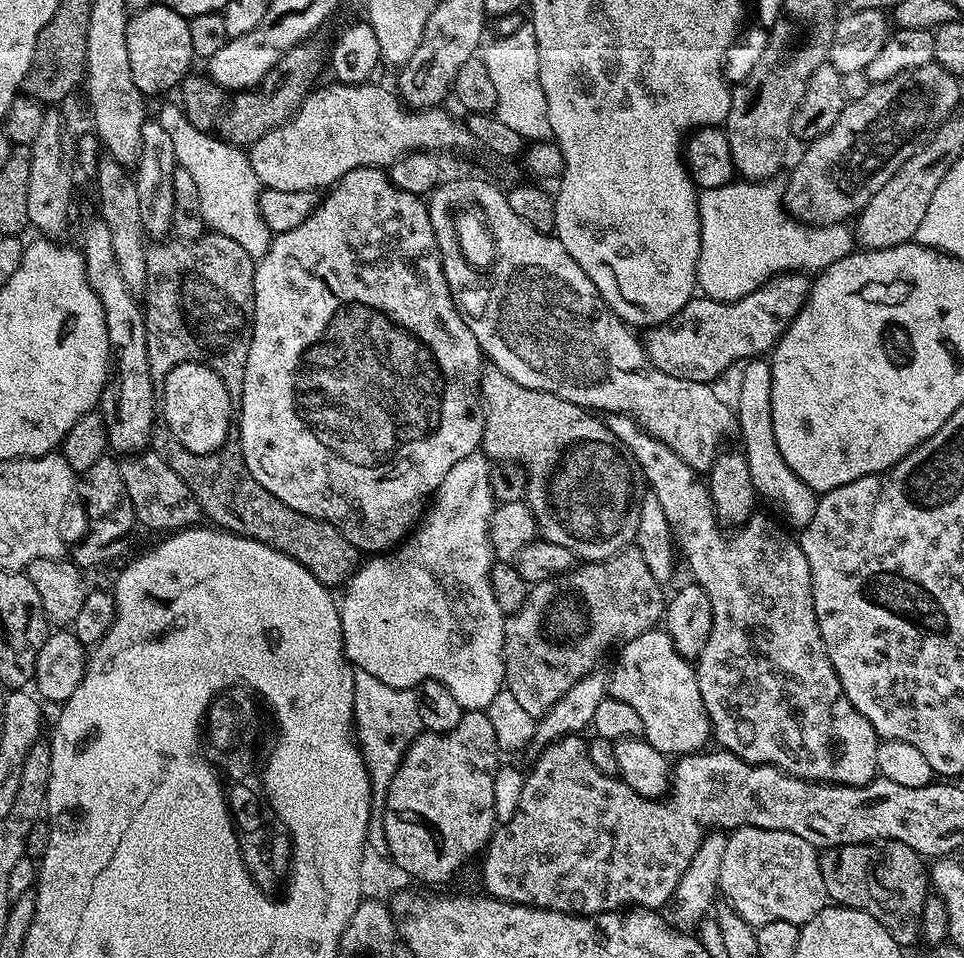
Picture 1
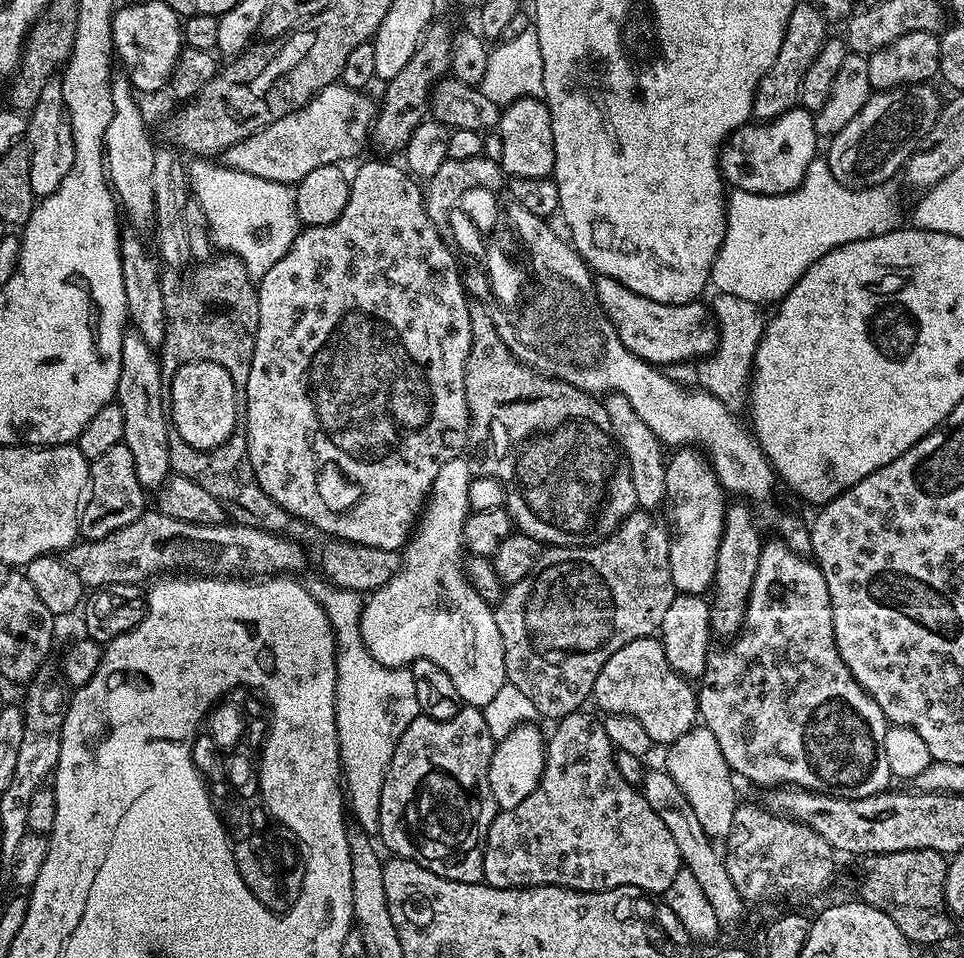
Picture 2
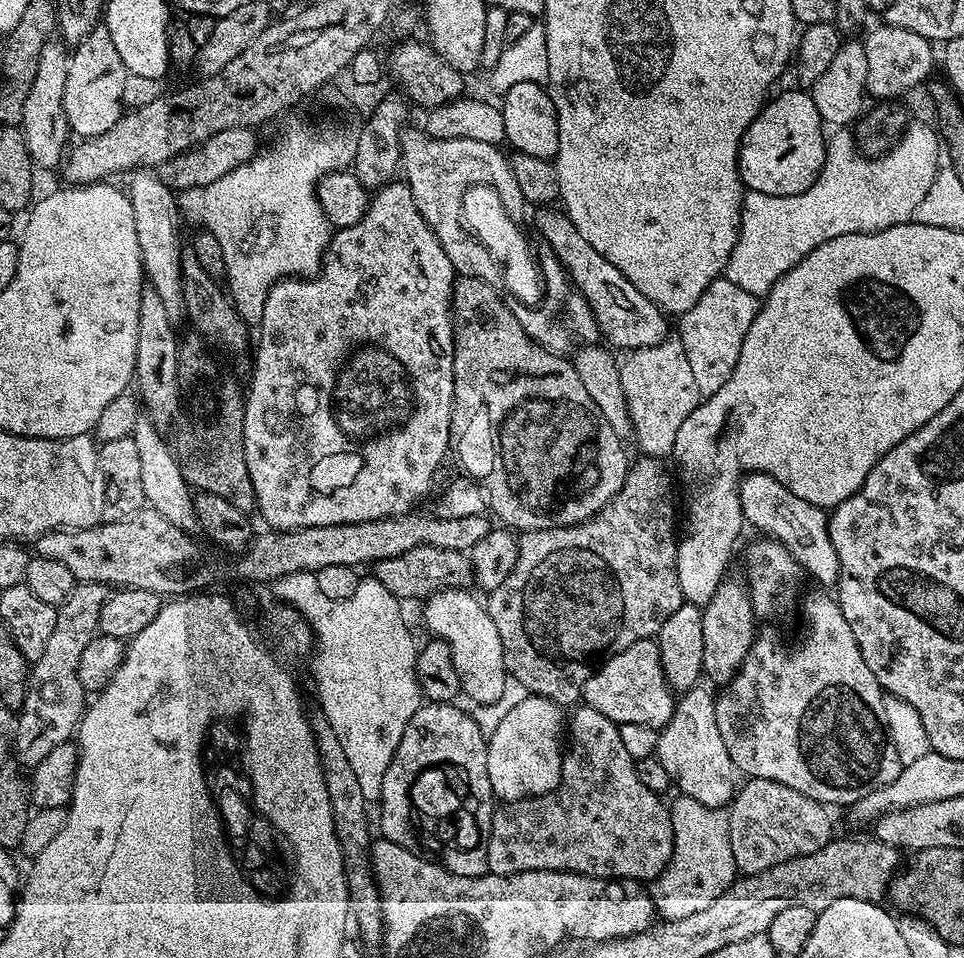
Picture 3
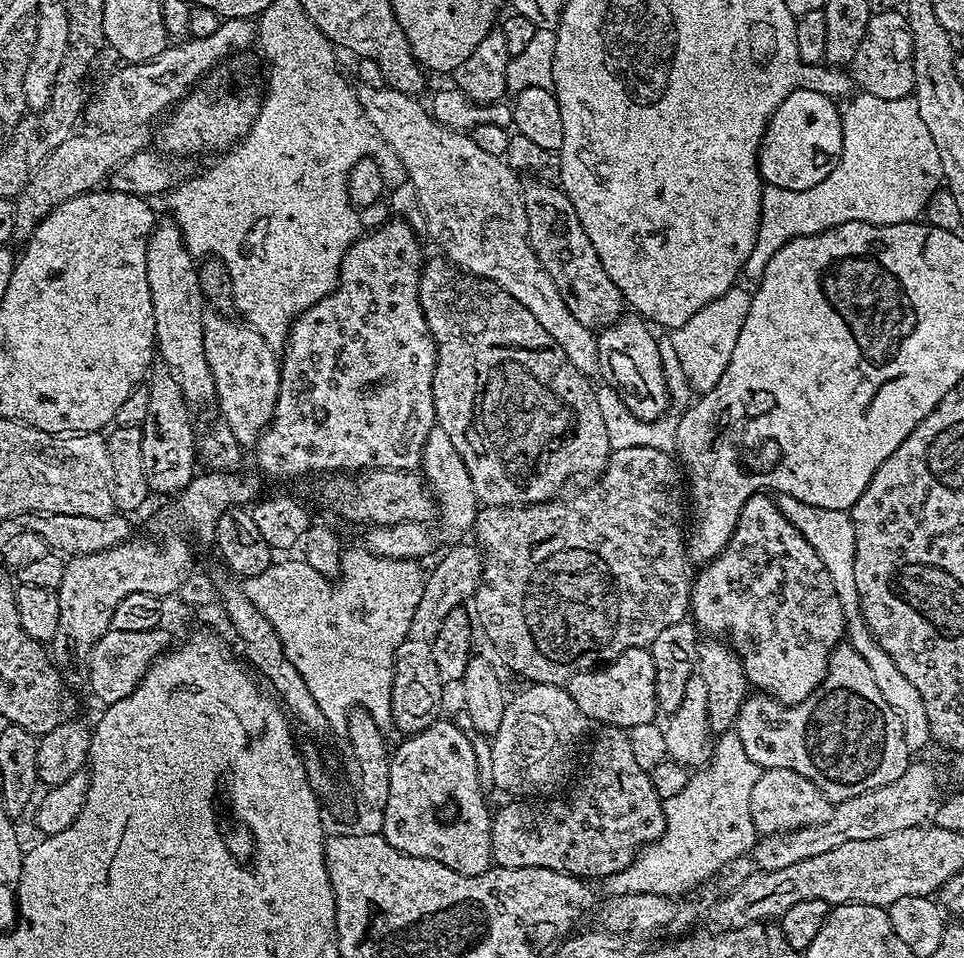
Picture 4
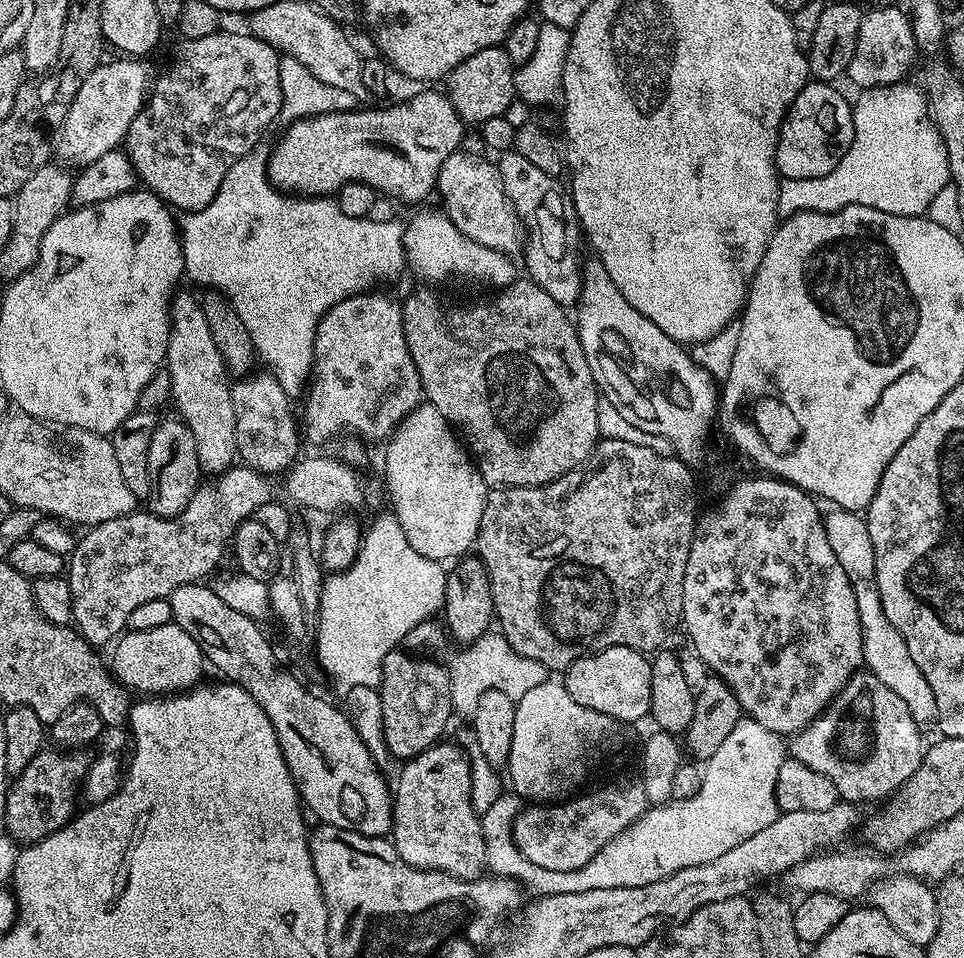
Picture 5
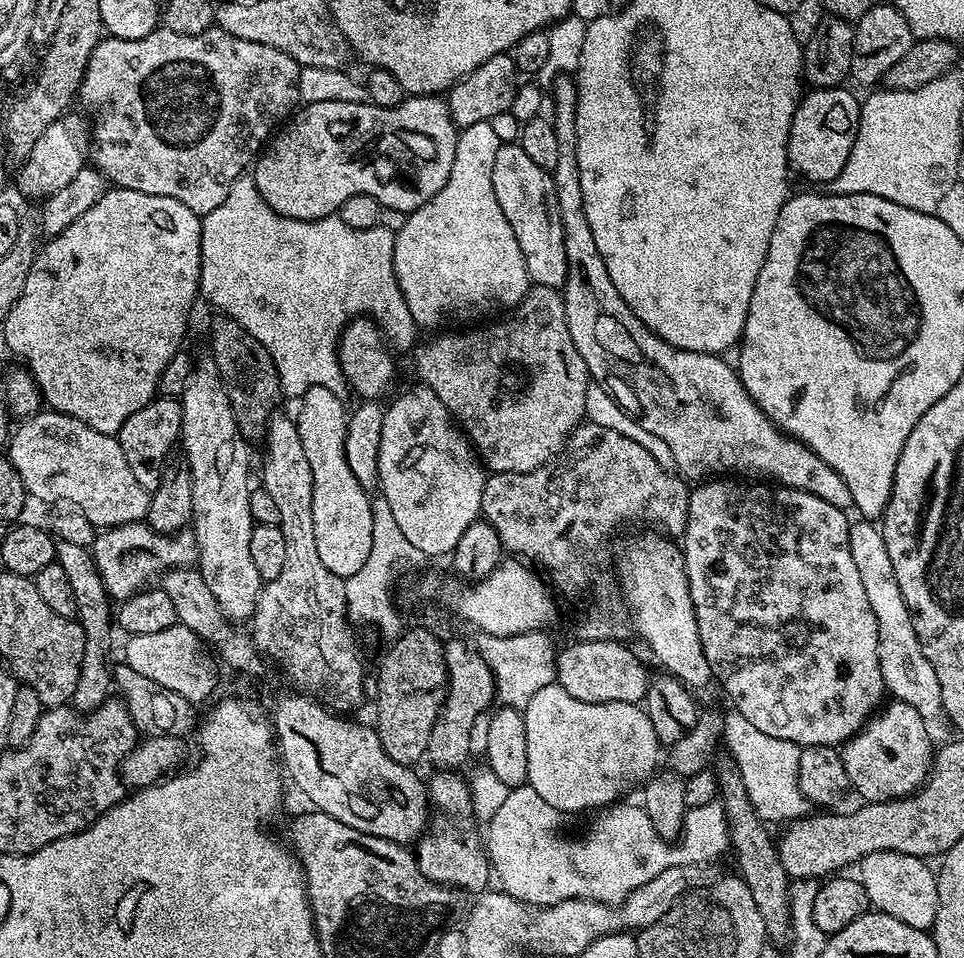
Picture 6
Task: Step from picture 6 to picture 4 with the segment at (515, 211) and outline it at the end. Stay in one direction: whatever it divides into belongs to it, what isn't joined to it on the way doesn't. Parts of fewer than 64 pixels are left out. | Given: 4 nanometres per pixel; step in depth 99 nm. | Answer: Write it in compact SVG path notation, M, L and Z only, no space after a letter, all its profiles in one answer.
M532 182L524 189L524 205L532 249L536 252L538 262L542 262L546 274L554 278L554 286L558 286L558 294L562 294L562 302L566 302L570 314L574 314L574 318L578 318L582 326L593 330L609 328L615 320L621 319L626 312L624 295L618 290L618 286L614 286L614 282L610 282L610 274L606 274L598 258L598 250L594 250L590 238L586 238L586 230L582 230L582 222L578 222L578 214L574 214L574 206L568 195L555 183Z

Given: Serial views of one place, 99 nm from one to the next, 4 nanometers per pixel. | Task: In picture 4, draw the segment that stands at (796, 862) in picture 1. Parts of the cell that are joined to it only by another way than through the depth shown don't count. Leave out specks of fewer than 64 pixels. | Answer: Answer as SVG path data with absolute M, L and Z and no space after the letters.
M785 768L763 769L758 782L754 782L754 794L750 794L750 818L754 822L757 833L765 836L773 836L776 832L792 832L796 828L806 826L818 826L822 822L826 822L826 818L832 816L833 807L833 801L828 800L826 794L822 794L822 790L818 790L818 786L814 786L814 782L802 778L802 774L798 774L794 770Z

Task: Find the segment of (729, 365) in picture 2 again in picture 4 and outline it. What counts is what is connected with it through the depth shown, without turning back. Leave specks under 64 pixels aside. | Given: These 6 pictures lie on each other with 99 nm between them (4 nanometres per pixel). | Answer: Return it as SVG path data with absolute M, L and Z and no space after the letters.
M733 286L726 294L720 295L714 302L708 303L697 314L694 314L694 317L690 318L690 321L686 322L683 327L673 329L669 335L676 353L678 353L686 381L689 387L698 390L697 393L703 394L712 390L718 384L722 374L726 372L726 368L730 364L730 357L734 354L734 345L738 342L739 331L742 330L746 314L749 313L749 302L751 300L751 293L740 287Z

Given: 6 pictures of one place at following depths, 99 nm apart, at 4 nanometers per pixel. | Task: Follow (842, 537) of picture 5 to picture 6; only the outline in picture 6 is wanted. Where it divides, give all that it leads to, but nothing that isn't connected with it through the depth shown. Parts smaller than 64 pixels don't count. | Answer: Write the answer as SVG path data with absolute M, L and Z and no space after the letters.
M863 518L857 521L848 530L848 549L850 554L854 554L854 566L858 566L858 574L862 574L862 586L866 589L866 598L870 598L870 610L874 610L874 618L878 622L876 649L885 689L895 699L906 702L906 706L914 706L914 710L922 714L925 722L932 722L936 715L939 717L944 711L938 674L934 674L930 658L922 654L918 634L914 634L912 615L902 598L902 590L898 590L898 578L894 578L894 566L890 563L890 554L886 551L886 542L879 527L873 521Z

